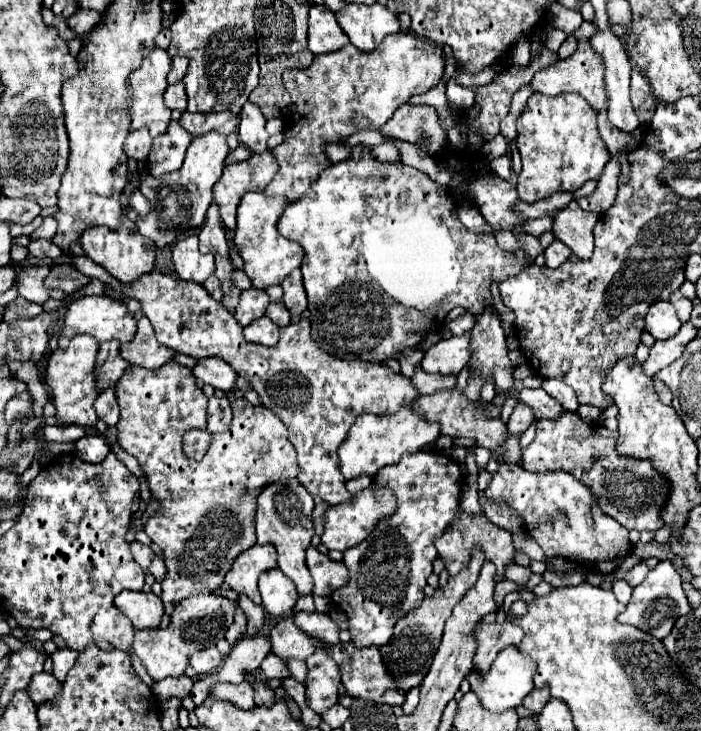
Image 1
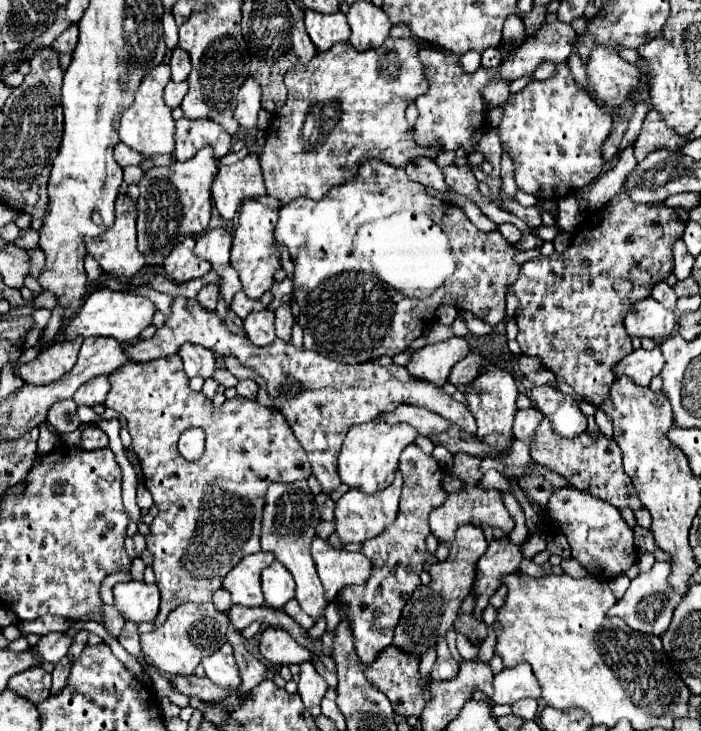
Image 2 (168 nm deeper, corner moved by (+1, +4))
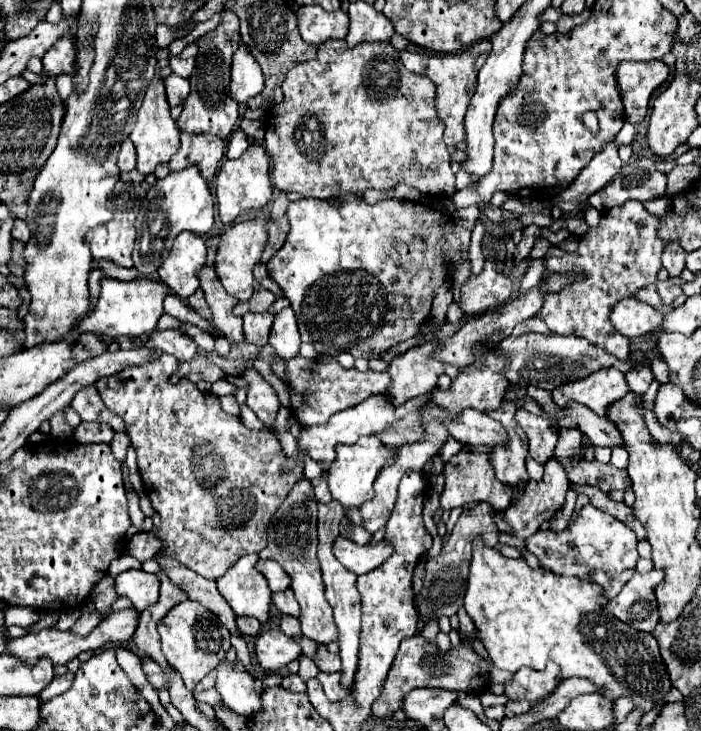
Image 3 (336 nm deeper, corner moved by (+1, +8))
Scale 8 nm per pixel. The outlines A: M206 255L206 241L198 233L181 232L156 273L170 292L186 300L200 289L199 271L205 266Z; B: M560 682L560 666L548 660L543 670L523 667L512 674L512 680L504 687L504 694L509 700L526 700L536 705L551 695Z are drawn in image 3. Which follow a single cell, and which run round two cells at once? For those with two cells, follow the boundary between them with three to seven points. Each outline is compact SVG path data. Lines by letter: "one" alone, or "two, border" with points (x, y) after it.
A: one
B: one

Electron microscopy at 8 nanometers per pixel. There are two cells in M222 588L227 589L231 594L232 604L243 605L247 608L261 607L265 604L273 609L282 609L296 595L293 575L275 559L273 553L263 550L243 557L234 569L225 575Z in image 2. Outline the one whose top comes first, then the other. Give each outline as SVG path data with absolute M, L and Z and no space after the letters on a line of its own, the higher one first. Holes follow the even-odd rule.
M263 550L243 557L223 579L222 588L231 594L232 604L247 608L263 606L261 573L275 561L273 553Z
M279 561L265 567L261 573L261 588L264 604L273 609L282 609L296 595L293 575Z

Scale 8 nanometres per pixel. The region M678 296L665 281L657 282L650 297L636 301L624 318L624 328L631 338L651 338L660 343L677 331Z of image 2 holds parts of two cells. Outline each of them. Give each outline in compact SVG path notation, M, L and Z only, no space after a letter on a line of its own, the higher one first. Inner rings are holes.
M665 281L657 282L651 291L650 297L660 301L663 307L669 309L670 311L677 312L677 299L678 296L672 287L669 287Z
M653 297L636 301L624 318L624 328L631 338L651 338L660 343L677 331L679 314L663 307Z

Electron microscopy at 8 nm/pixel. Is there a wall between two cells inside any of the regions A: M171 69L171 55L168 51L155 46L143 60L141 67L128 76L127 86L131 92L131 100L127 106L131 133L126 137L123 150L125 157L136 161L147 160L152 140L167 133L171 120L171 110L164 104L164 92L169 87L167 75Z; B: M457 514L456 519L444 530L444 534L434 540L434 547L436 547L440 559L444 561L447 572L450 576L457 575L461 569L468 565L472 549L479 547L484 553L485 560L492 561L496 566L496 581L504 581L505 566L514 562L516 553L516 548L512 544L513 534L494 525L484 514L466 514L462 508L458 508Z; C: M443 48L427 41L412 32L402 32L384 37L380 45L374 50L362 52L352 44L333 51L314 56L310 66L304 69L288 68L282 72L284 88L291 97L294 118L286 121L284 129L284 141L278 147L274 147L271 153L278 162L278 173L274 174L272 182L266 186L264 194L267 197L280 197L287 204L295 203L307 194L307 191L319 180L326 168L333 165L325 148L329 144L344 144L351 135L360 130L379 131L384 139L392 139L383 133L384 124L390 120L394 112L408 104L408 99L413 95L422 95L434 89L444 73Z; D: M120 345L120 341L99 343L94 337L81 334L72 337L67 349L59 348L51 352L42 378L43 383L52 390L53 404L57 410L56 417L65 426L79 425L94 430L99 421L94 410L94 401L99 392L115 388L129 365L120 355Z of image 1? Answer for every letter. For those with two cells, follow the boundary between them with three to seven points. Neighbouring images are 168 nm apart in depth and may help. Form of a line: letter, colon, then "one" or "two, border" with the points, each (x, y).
A: two, border (131, 131), (136, 128), (145, 127), (153, 137)
B: one
C: one
D: two, border (99, 343), (93, 372), (94, 384), (98, 392)

